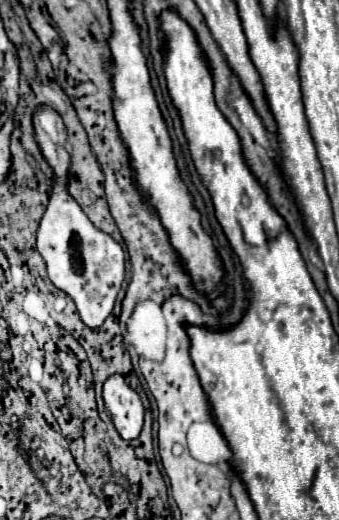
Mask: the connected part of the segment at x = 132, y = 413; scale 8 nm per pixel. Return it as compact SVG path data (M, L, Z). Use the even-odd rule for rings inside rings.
M120 373L104 381L102 399L120 437L126 441L136 439L144 425L144 405L140 395L126 383Z

